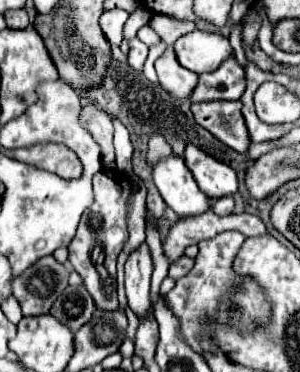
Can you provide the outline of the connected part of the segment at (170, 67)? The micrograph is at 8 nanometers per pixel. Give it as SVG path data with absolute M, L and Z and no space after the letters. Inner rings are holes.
M166 48L166 52L156 60L156 74L160 84L174 94L176 98L190 98L190 92L194 90L198 82L198 74L182 68L176 60L176 54L172 48Z

